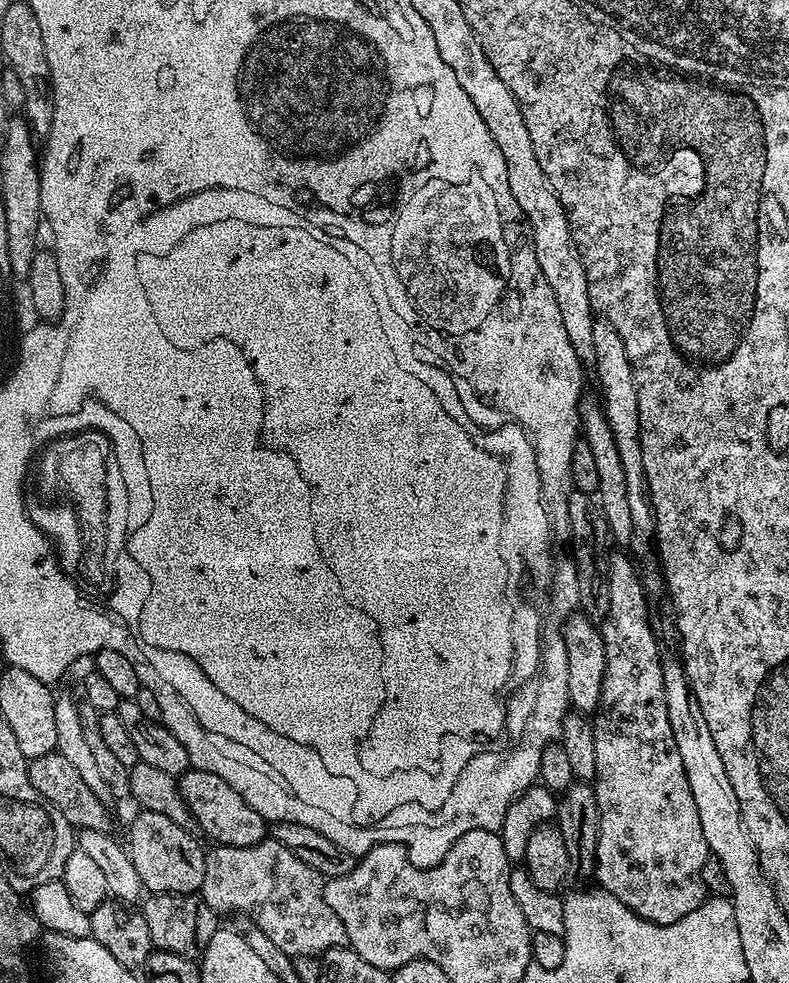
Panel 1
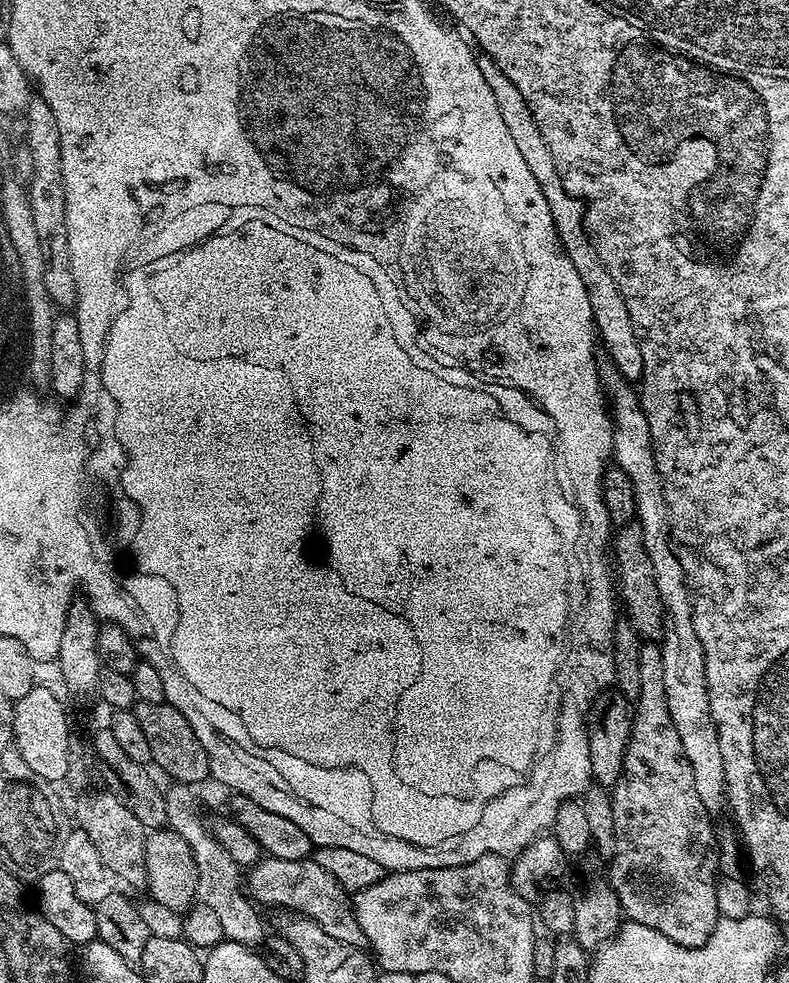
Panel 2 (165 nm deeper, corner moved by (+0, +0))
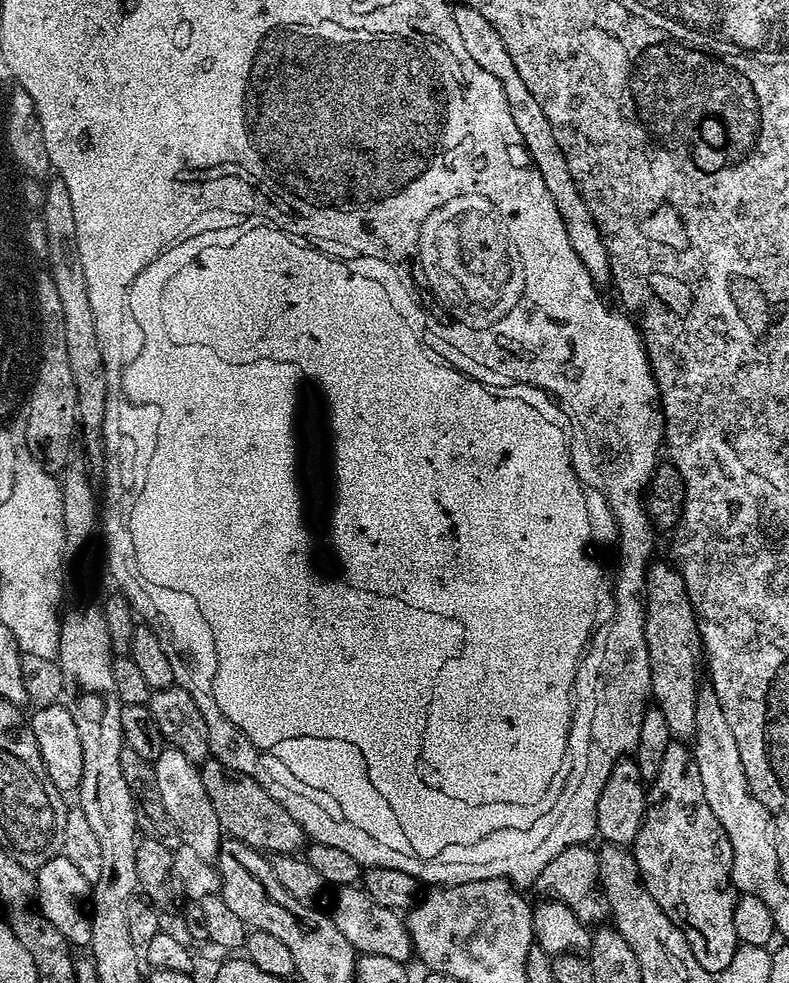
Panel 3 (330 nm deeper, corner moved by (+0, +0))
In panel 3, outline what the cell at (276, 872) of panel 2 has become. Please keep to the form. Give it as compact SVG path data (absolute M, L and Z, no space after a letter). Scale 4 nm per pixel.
M356 884L337 887L334 893L336 893L336 901L333 902L332 908L330 907L332 921L334 926L338 926L338 930L342 930L342 938L346 938L346 942L350 942L350 946L356 949L357 953L378 954L385 958L394 958L405 962L413 959L412 939L408 933L405 917L401 913L386 906L378 906L378 902L374 902L374 898L370 898L370 894L366 894L363 887Z

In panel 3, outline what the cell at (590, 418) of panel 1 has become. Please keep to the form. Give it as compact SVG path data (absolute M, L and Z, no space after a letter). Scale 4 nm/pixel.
M649 563L648 573L644 576L644 632L646 649L649 651L651 699L655 707L662 710L666 717L666 726L670 726L670 734L680 742L693 739L696 730L696 694L702 687L702 645L700 632L696 628L696 611L690 602L690 594L686 594L686 582L682 582L682 574L671 563Z

